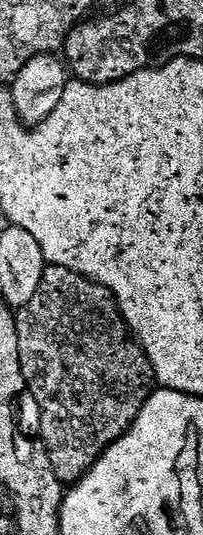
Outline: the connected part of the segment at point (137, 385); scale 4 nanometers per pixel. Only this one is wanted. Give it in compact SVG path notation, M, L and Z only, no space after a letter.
M47 267L44 278L40 282L40 290L36 290L36 294L32 294L32 302L25 304L17 313L17 317L22 373L26 379L29 395L34 395L34 400L38 403L38 412L42 415L40 439L46 445L46 453L52 462L52 470L56 470L56 478L61 480L63 485L70 486L81 480L85 472L99 460L102 453L132 426L132 422L140 414L144 402L150 396L150 393L155 391L154 371L148 362L146 351L131 336L130 330L126 326L126 319L124 319L121 310L118 308L118 301L115 300L109 290L103 284L98 284L95 280L89 280L87 276L81 276L67 268Z

